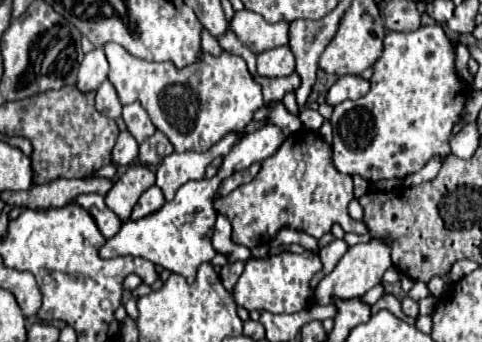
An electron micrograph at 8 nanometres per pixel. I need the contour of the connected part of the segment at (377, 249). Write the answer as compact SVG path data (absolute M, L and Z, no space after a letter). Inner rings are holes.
M373 237L371 241L367 243L357 243L357 245L351 245L347 249L347 253L341 257L341 261L337 263L337 267L325 275L319 285L315 287L315 297L317 297L317 303L319 305L327 305L331 301L327 301L329 297L337 295L341 299L351 299L351 297L363 297L371 287L375 287L381 279L383 279L383 273L393 267L393 261L391 261L391 243L387 239L381 239L381 237Z

